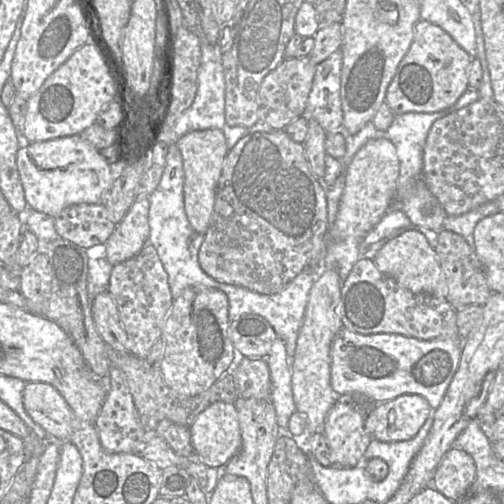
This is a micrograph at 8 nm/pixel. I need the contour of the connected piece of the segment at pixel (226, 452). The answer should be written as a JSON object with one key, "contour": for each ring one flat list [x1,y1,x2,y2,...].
{"contour":[[215,402,202,411,190,426,191,443,203,463,220,467,241,449,242,437,233,403]]}

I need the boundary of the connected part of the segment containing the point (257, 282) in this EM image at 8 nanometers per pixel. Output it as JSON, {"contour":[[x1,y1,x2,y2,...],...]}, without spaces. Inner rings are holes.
{"contour":[[284,130,247,134,225,158,209,226,198,250,200,267,218,282,265,295,280,292,306,268,322,269,329,230,326,190,310,169,304,143,293,141]]}

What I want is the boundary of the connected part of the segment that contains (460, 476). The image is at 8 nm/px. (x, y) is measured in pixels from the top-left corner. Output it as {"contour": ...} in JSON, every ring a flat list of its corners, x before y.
{"contour":[[450,448,438,465,432,487,452,501,469,493,476,477,473,458,464,450]]}

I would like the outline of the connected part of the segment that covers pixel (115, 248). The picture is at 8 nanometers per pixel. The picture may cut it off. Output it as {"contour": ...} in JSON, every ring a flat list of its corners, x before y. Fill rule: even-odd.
{"contour":[[135,198,129,211,104,244,106,260,111,265,137,255,147,244,149,236,148,198]]}

